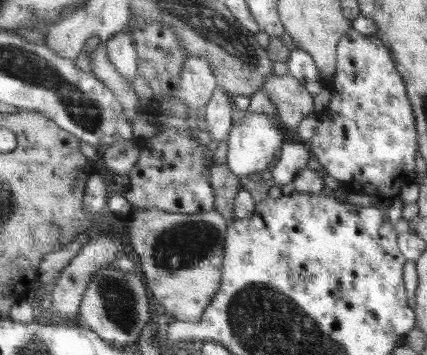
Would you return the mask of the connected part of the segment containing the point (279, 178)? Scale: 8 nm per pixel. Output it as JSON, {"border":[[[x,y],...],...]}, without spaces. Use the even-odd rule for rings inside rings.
{"border":[[[290,141],[284,145],[282,153],[278,155],[278,165],[274,165],[270,169],[272,173],[272,181],[274,181],[274,187],[282,187],[282,185],[288,185],[296,179],[296,175],[306,169],[306,159],[310,157],[310,153],[304,149],[304,143],[302,141]]]}

